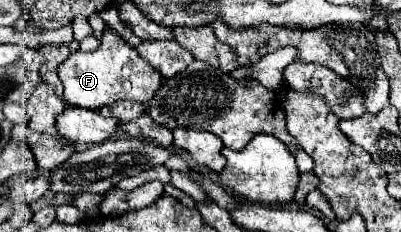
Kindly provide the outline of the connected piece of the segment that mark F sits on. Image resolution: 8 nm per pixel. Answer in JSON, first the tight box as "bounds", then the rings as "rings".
{"bounds":[58,28,162,110],"rings":[[[106,28],[102,34],[102,42],[92,52],[72,52],[70,58],[58,68],[58,76],[64,84],[64,100],[78,108],[98,110],[104,104],[116,100],[136,100],[146,104],[156,96],[162,86],[162,74],[144,60],[136,48],[132,48],[118,32]]]}

